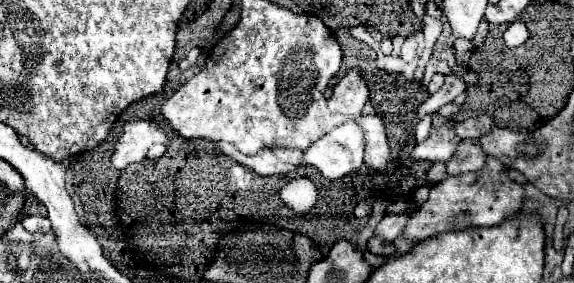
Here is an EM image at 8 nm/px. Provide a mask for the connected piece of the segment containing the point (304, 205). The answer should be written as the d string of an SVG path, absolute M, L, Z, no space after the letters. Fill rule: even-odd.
M295 178L285 185L279 192L282 201L297 213L304 213L313 208L318 200L319 193L315 185L306 185L308 178ZM297 179L301 185L297 185Z

